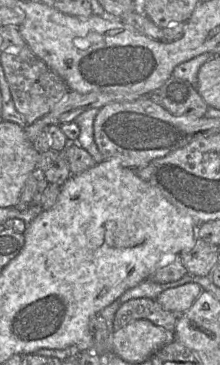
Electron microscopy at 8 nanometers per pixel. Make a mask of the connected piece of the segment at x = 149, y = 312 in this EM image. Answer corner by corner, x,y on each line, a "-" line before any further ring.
135,298
121,304
113,321
113,332
124,328
132,321
145,319
154,325
174,332
179,314
165,310
150,298

